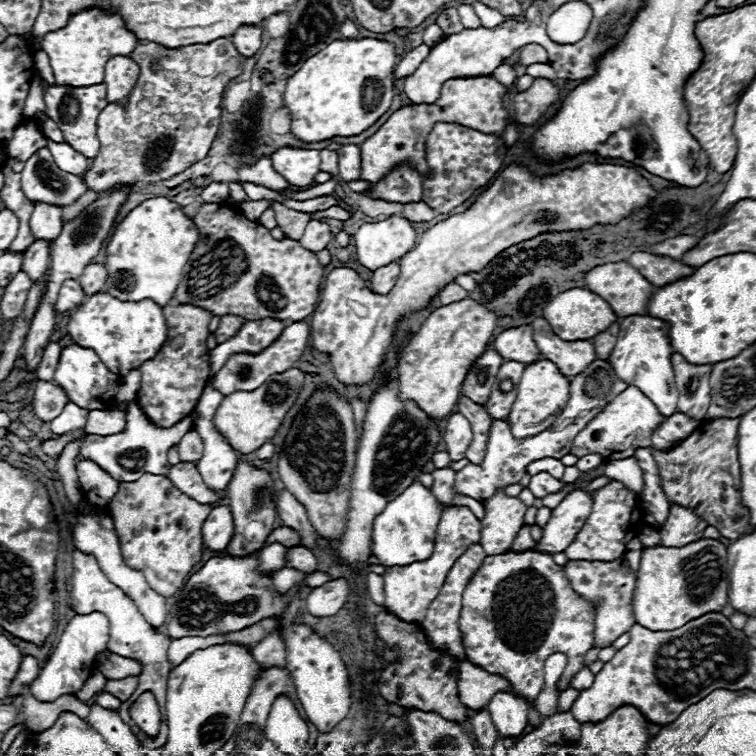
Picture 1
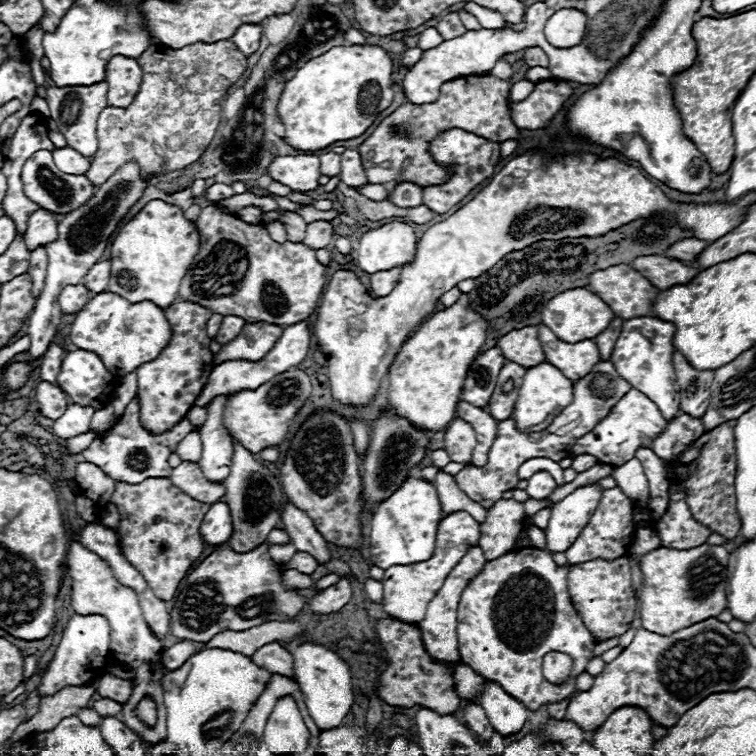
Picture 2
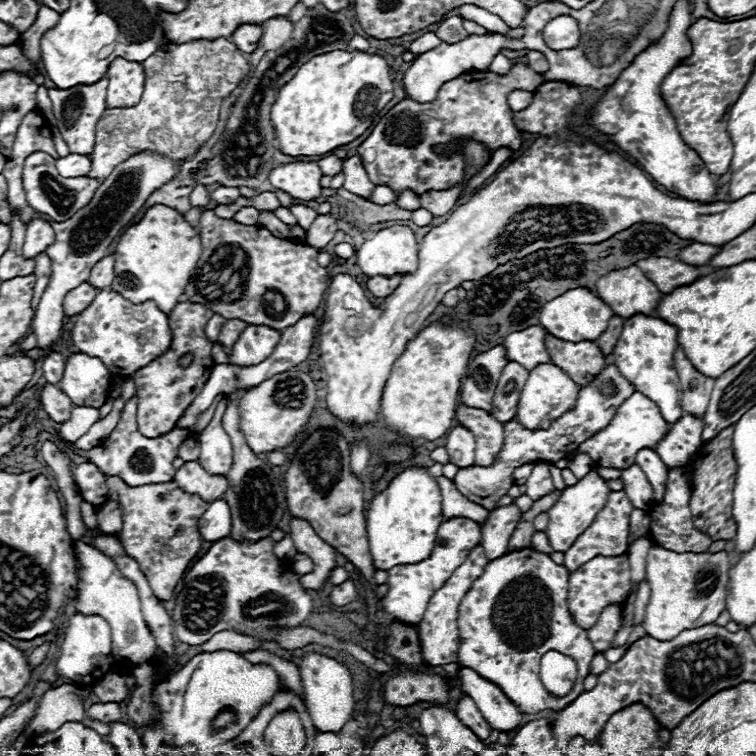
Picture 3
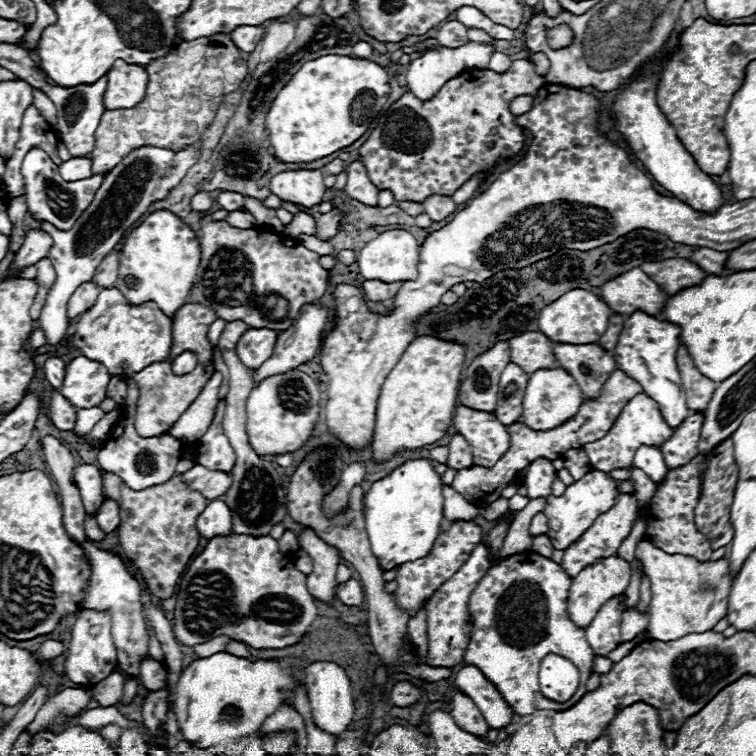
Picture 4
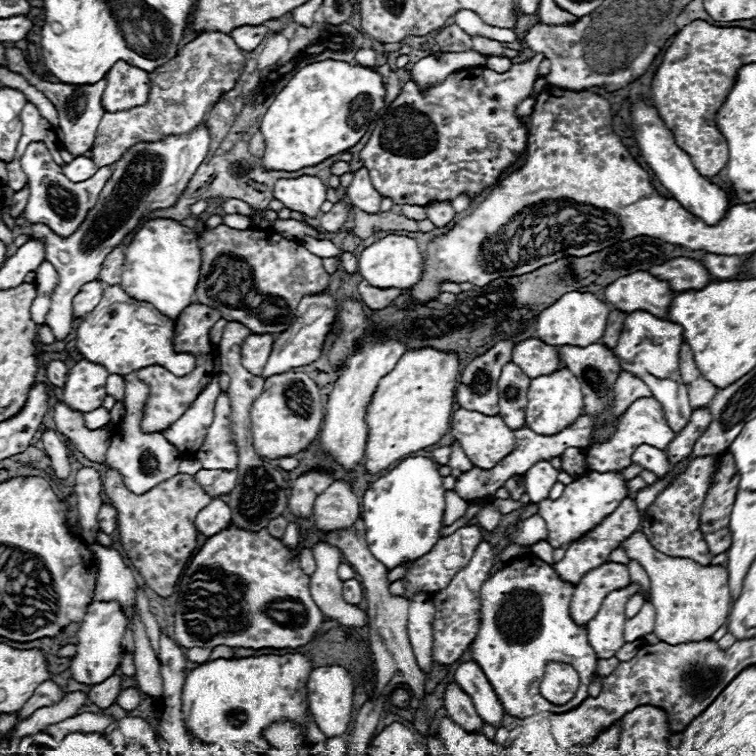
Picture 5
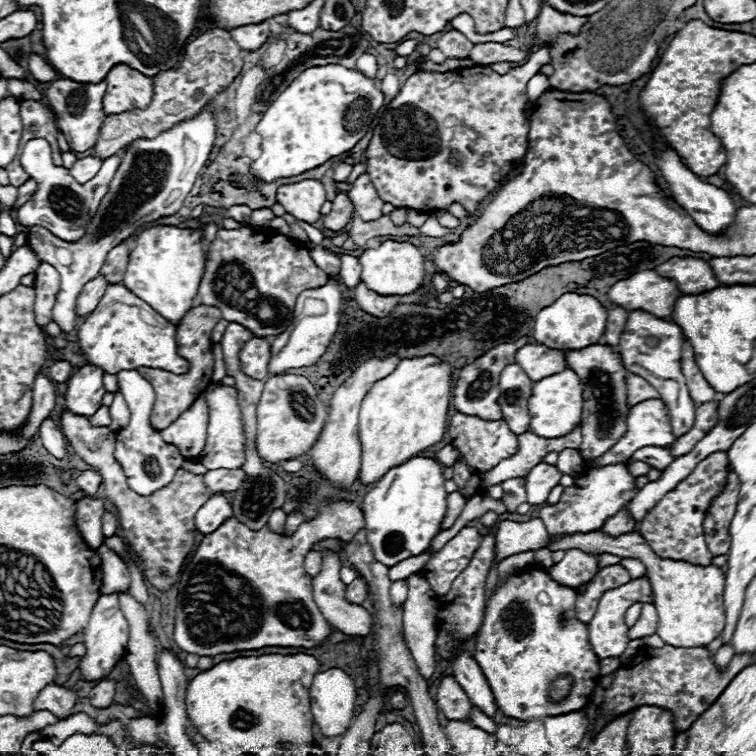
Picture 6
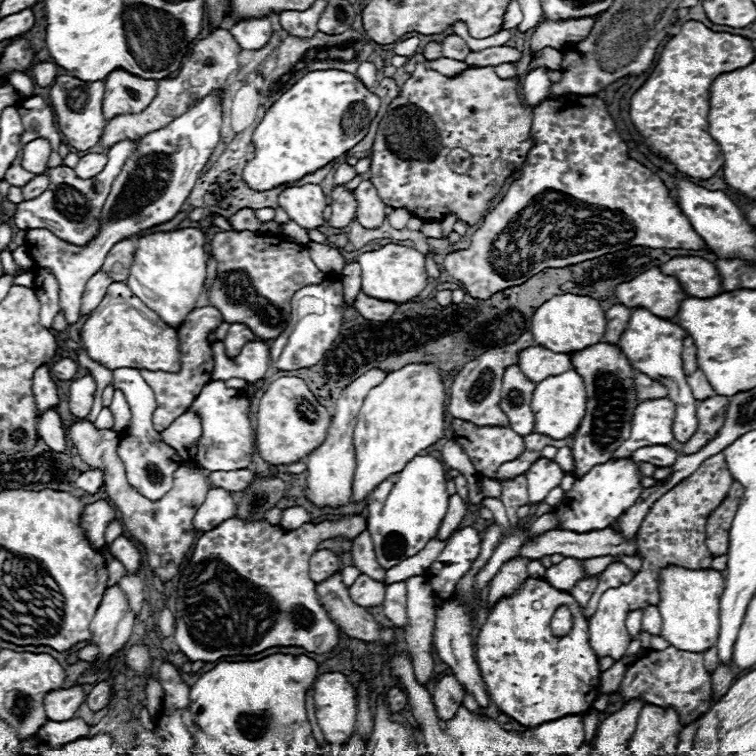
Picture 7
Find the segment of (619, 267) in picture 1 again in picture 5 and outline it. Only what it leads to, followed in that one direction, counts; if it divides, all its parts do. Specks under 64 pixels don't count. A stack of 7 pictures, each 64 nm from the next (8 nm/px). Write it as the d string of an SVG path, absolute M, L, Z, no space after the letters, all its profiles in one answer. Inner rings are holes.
M632 272L628 276L622 276L608 284L604 290L604 298L608 304L612 304L614 310L644 310L658 318L666 316L674 296L676 292L670 290L668 282L656 280L648 272Z

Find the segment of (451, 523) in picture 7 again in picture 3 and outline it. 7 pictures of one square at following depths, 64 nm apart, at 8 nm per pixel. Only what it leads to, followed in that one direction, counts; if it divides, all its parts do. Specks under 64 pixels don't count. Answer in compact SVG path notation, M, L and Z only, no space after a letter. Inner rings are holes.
M440 476L438 478L440 494L442 494L442 514L444 518L464 516L474 522L484 522L488 518L488 510L484 510L480 504L474 504L466 496L462 496L454 484L454 480Z

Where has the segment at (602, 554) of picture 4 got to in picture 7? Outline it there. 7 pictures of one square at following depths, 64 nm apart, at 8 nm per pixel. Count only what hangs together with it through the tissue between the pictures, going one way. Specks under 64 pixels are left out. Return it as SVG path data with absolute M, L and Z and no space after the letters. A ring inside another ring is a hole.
M566 556L560 564L554 564L554 566L548 568L544 578L558 590L572 590L578 580L588 576L582 568L582 562L584 560L580 560L580 558Z

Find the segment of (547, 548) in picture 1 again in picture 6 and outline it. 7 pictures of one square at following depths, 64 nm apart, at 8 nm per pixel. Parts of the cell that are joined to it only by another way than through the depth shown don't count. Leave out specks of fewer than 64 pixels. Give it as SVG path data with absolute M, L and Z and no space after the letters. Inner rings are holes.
M604 466L604 468L590 468L582 476L574 480L572 486L564 488L564 494L558 504L544 504L540 508L540 518L546 520L548 534L556 536L572 536L572 534L586 534L602 528L602 524L614 516L622 506L626 506L634 498L636 486L634 476L630 476L628 466Z

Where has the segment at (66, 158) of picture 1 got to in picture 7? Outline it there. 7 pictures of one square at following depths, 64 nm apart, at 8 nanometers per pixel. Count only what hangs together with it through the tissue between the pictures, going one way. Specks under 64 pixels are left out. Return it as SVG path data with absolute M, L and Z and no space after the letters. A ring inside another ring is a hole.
M88 154L78 160L78 164L74 166L74 172L78 178L88 180L98 172L102 172L104 166L106 166L106 154Z

